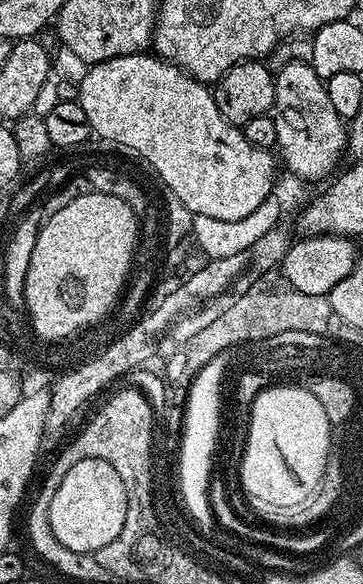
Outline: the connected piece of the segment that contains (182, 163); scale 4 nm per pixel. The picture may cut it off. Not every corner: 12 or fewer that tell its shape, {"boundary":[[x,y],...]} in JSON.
{"boundary":[[144,52],[78,80],[93,133],[193,216],[273,195],[273,153],[209,85]]}

